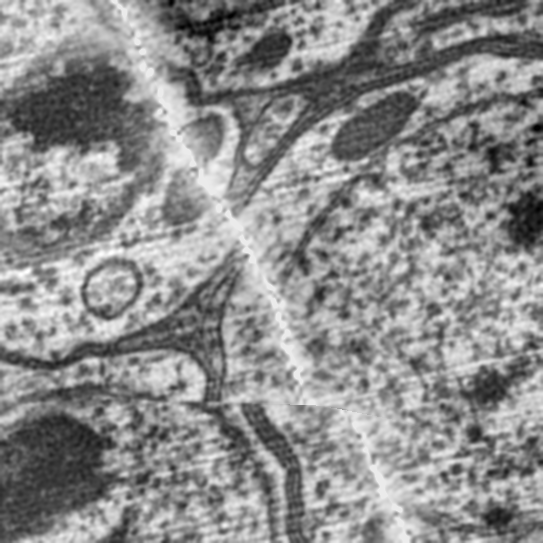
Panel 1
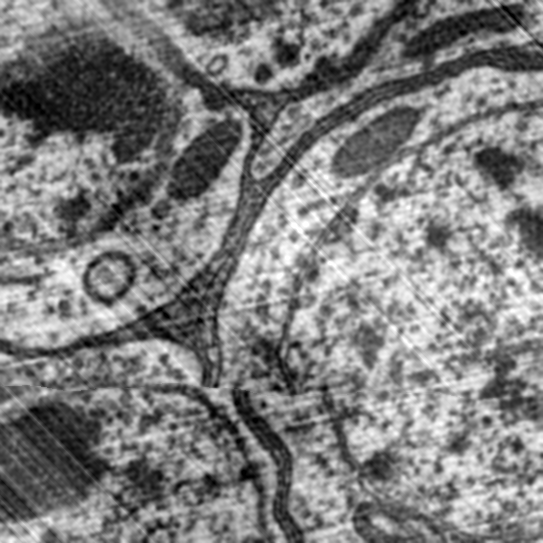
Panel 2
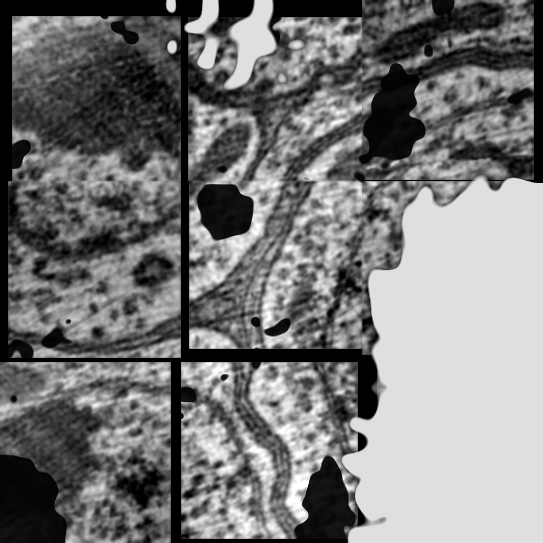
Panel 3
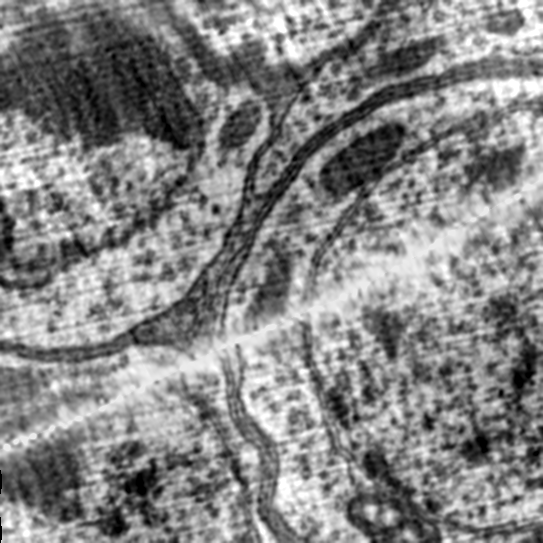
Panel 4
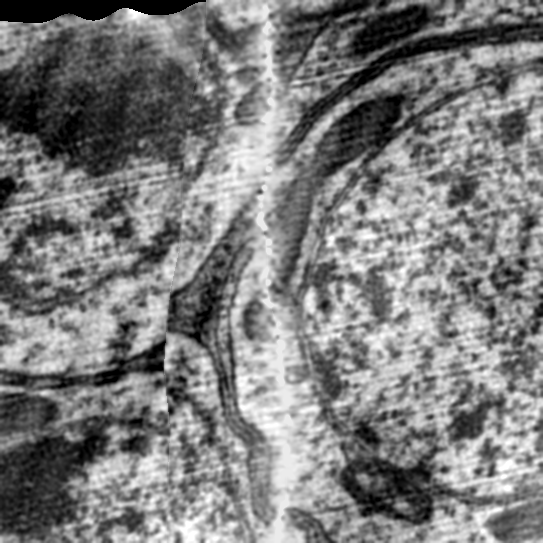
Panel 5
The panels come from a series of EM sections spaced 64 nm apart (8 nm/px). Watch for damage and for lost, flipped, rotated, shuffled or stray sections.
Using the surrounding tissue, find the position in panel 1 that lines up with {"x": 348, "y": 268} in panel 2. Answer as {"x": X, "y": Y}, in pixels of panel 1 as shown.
{"x": 340, "y": 256}

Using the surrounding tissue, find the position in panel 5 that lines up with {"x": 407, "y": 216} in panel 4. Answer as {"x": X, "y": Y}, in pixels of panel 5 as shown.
{"x": 415, "y": 179}

